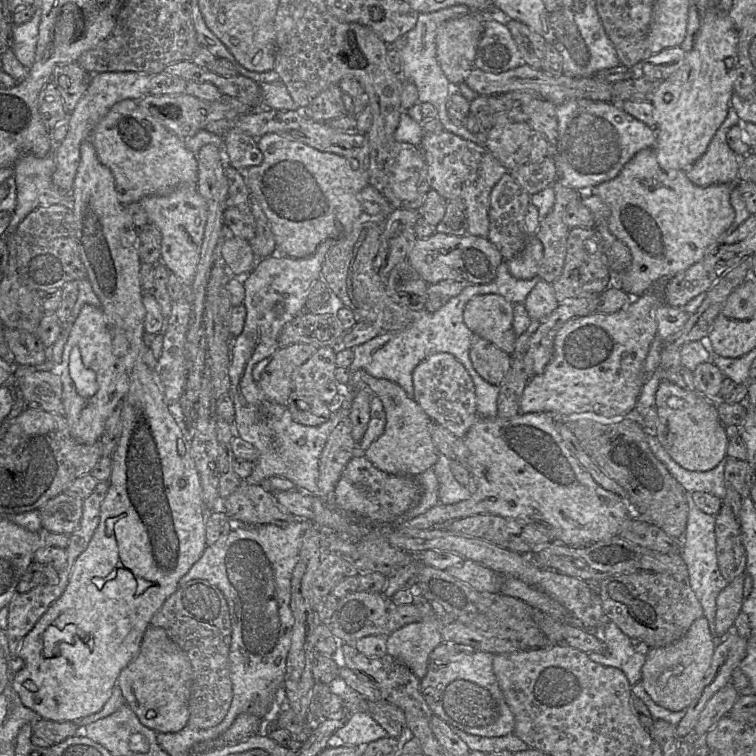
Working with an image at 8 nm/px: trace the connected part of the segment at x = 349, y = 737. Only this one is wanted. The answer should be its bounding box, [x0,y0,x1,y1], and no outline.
[329,713,389,747]

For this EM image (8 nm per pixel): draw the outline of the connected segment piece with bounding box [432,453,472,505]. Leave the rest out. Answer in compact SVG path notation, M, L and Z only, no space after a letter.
M438 453L438 460L432 469L439 483L438 504L452 505L471 497L471 490L461 485L452 474L447 456Z

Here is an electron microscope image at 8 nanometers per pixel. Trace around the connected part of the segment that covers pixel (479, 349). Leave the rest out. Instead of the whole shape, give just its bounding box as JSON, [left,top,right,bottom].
[470,335,511,385]

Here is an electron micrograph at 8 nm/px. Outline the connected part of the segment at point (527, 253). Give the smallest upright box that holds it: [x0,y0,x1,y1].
[507,235,543,280]

